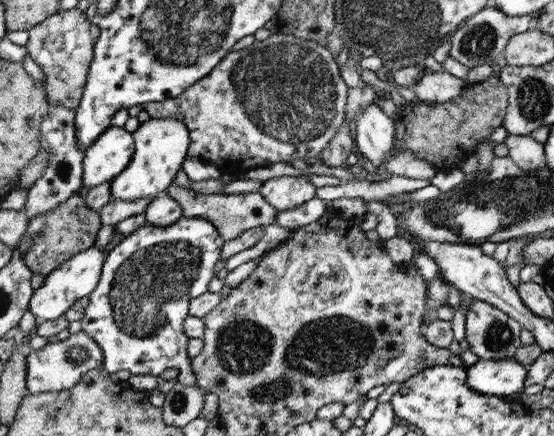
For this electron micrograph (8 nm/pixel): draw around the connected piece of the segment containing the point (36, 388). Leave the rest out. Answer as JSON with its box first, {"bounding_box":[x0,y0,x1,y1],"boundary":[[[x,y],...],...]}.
{"bounding_box":[26,332,103,394],"boundary":[[[86,332],[66,334],[58,342],[48,343],[43,349],[31,352],[28,357],[28,371],[26,383],[28,392],[39,394],[42,392],[66,391],[75,387],[79,379],[91,369],[98,369],[103,365],[103,351]]]}

